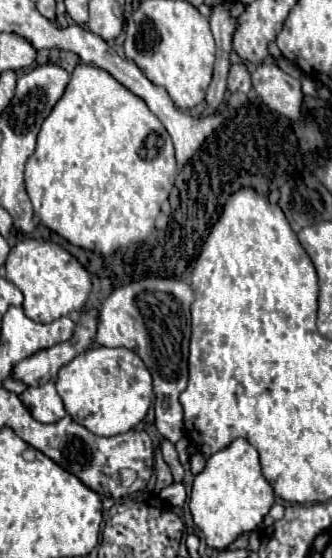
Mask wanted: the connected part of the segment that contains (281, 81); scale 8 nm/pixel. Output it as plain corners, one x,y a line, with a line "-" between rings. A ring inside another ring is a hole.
261,64
251,74
257,96
275,112
297,120
301,116
301,84
285,74
277,64

